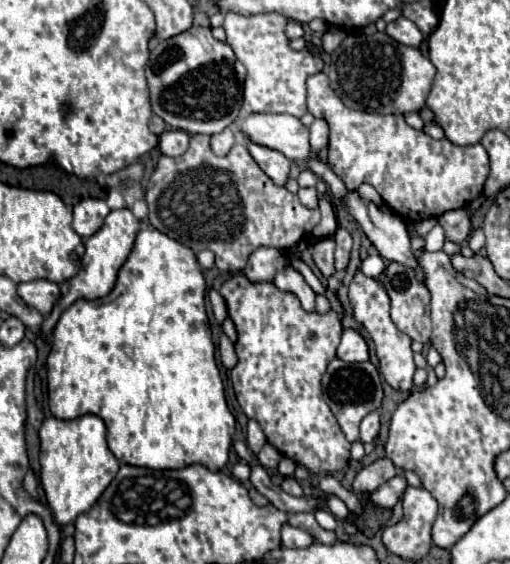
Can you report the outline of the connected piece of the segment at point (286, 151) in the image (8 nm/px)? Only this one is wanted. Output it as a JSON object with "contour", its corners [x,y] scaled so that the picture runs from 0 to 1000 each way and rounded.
{"contour":[[[500,199],[480,209],[473,206],[465,213],[465,227],[492,252],[543,266],[567,284],[594,287],[614,277],[606,259],[606,230],[578,206]]]}

